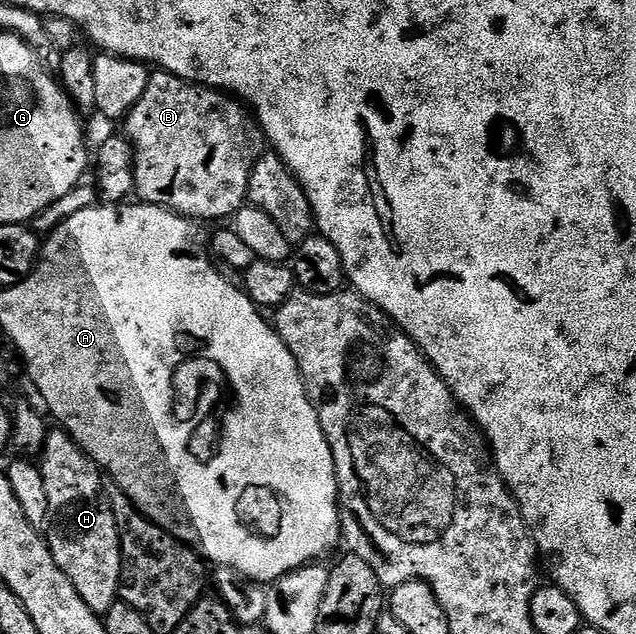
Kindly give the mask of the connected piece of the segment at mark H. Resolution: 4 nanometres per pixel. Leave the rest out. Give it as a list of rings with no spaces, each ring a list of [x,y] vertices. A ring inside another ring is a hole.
[[[53,429],[45,437],[45,445],[39,452],[39,465],[43,484],[47,484],[47,500],[49,501],[49,512],[52,525],[57,525],[57,534],[48,535],[47,541],[49,551],[59,564],[59,568],[71,580],[75,592],[98,616],[103,616],[119,600],[121,592],[121,571],[123,559],[121,557],[121,536],[123,533],[122,523],[117,522],[117,514],[113,511],[113,502],[105,491],[106,475],[100,466],[93,461],[93,458],[82,451],[78,442],[67,437],[62,429]]]

